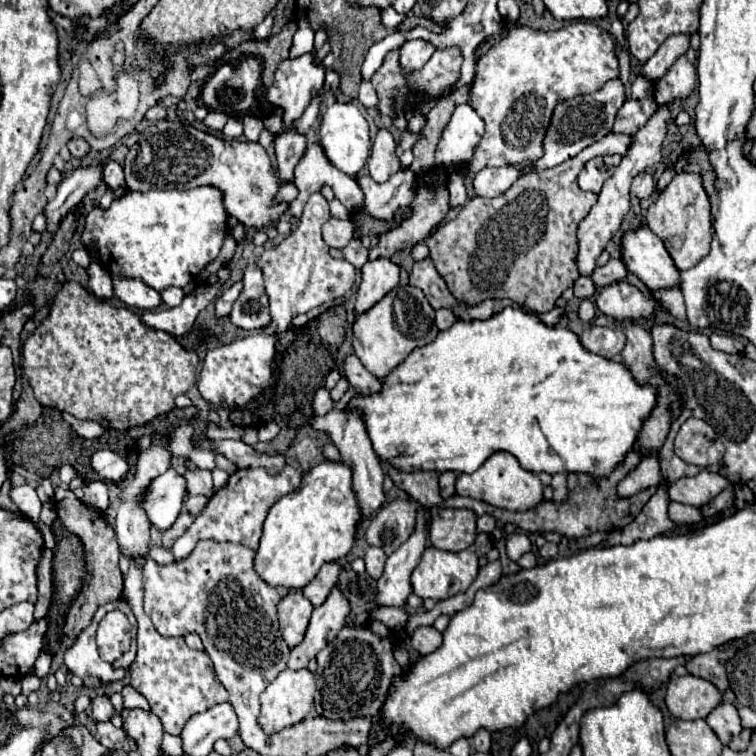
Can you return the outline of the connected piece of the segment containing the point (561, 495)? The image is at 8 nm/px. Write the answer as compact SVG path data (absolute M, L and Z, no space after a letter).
M555 474L551 486L553 486L553 500L565 502L565 498L567 498L567 474Z

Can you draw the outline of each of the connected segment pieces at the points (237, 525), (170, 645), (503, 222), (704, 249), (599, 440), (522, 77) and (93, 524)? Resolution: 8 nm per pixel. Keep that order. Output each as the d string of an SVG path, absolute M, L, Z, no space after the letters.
M285 466L283 472L277 476L271 476L265 468L235 470L229 476L229 482L211 496L203 514L199 518L195 518L191 528L175 542L175 546L173 546L175 560L187 558L193 552L195 544L205 538L213 538L217 542L237 542L251 550L257 550L259 538L261 538L261 528L263 528L269 508L281 496L293 492L299 484L301 484L301 472L293 466Z
M131 562L129 574L127 574L123 598L129 602L135 618L137 618L137 626L139 626L137 658L133 660L133 666L129 666L131 686L149 700L151 712L155 712L161 718L165 732L181 734L185 722L193 714L205 712L211 706L225 702L227 690L217 680L213 664L203 650L191 650L183 638L161 636L153 628L151 620L143 612L143 582L141 582L141 572L137 570L135 562Z
M609 132L605 138L593 142L581 150L581 154L561 162L561 166L553 166L549 170L529 170L529 174L521 174L517 182L497 198L471 198L461 212L439 226L425 242L431 250L431 260L437 272L445 278L451 294L467 304L475 306L485 298L509 298L519 306L525 306L531 312L549 312L555 308L555 300L561 296L565 288L571 288L579 278L579 270L575 266L577 254L577 224L589 214L593 204L597 202L597 194L585 192L577 186L577 174L595 156L621 154L625 156L629 150L631 136Z
M679 172L671 184L659 194L659 198L647 210L647 226L663 240L667 252L675 260L679 270L693 268L703 256L709 254L711 244L711 204L703 188L703 180L697 172Z
M503 308L499 314L493 314L487 320L457 320L451 328L437 334L437 338L431 344L425 344L421 348L415 348L401 366L391 370L389 376L381 382L381 390L375 394L359 394L353 396L347 410L361 410L363 422L367 428L367 434L371 438L373 450L381 462L387 462L389 466L401 470L401 472L413 472L413 470L437 470L437 472L475 472L491 454L505 450L513 454L519 464L529 472L589 472L593 476L607 476L613 472L615 466L619 466L625 458L625 454L631 452L635 438L643 426L643 422L649 418L655 402L657 402L657 390L649 384L637 384L631 376L631 372L621 364L607 360L603 356L591 354L585 350L579 342L579 338L567 330L567 328L551 328L545 326L535 314L525 314L519 308Z
M573 22L561 30L555 32L539 32L527 26L509 26L507 38L497 42L487 54L483 54L477 62L477 74L471 88L471 106L477 108L479 116L485 122L485 134L481 142L477 144L477 150L473 152L473 158L465 166L449 168L449 166L433 166L431 170L423 170L417 176L417 186L443 186L447 184L449 176L455 170L465 170L465 182L471 180L479 170L487 166L533 166L537 158L541 158L541 142L545 138L545 132L551 122L551 114L555 106L563 100L581 96L581 94L593 94L597 92L605 82L619 78L619 66L617 66L617 54L615 54L615 42L609 32L599 28L593 22Z
M65 486L55 488L55 508L57 508L57 516L63 525L70 533L80 538L83 542L83 550L85 550L85 568L87 568L85 584L83 584L83 590L79 592L77 600L67 610L65 628L63 628L65 636L77 638L77 634L81 634L81 630L85 626L89 626L89 622L93 620L93 614L99 606L103 606L115 598L121 598L123 578L119 572L119 548L117 548L115 532L113 532L113 528L109 528L103 514L87 508L81 500L75 498L75 494L69 488L65 488Z

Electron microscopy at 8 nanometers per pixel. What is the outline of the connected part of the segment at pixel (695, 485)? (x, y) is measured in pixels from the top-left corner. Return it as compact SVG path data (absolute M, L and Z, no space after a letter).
M701 470L697 476L687 476L671 484L669 496L673 502L681 502L689 506L703 506L727 486L729 486L729 480L725 476L709 472L709 470Z

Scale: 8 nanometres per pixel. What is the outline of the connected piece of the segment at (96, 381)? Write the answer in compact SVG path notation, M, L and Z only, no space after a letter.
M67 280L67 282L61 284L59 292L55 294L55 298L51 302L49 316L23 342L23 374L27 376L27 382L33 388L35 400L41 406L49 406L49 408L55 408L55 410L61 410L61 412L69 412L69 414L73 414L79 420L95 420L103 428L109 428L109 430L127 430L127 428L133 428L133 426L141 426L141 424L151 422L155 416L167 414L169 410L173 410L175 408L175 398L179 394L185 394L195 384L195 378L197 378L199 373L199 365L200 362L197 354L185 350L173 336L169 336L165 332L159 332L159 330L153 330L153 328L147 328L141 322L141 316L137 312L133 312L129 308L115 308L109 302L103 302L103 300L95 298L89 290L85 290L81 284L77 284L73 280Z

